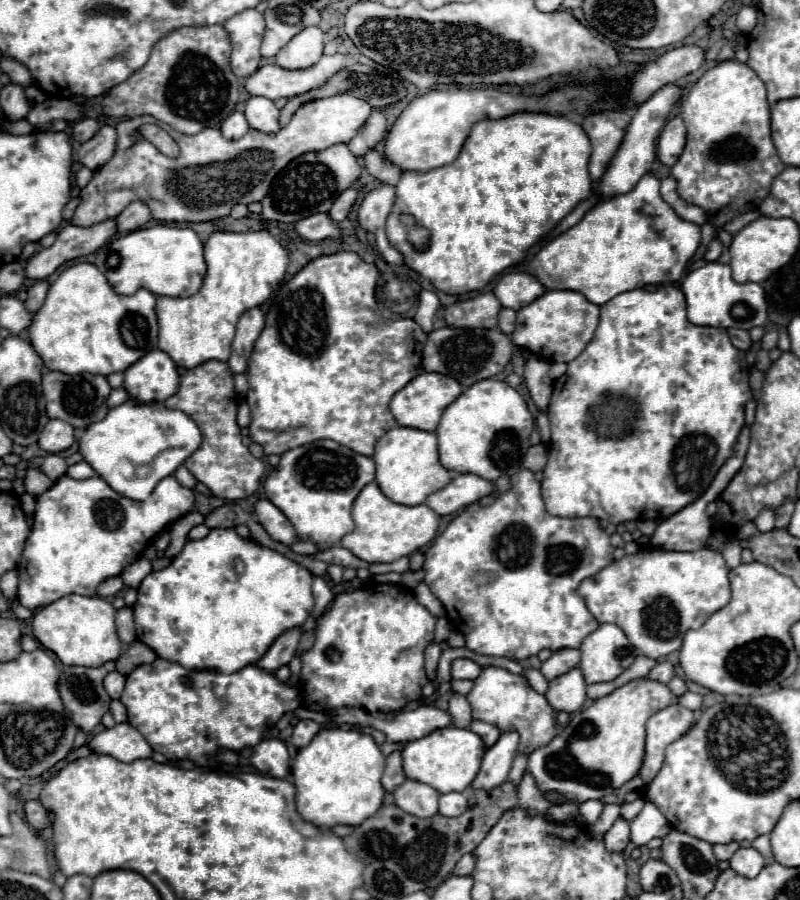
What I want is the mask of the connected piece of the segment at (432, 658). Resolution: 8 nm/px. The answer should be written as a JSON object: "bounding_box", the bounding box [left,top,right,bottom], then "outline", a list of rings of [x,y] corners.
{"bounding_box":[426,642,440,680],"outline":[[[434,642],[426,648],[426,676],[430,680],[436,678],[436,668],[438,668],[438,658],[440,658],[440,646]]]}

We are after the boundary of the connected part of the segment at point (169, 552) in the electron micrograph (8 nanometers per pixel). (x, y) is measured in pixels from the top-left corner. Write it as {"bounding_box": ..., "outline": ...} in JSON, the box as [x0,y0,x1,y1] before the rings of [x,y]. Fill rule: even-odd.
{"bounding_box":[164,512,204,558],"outline":[[[190,512],[190,514],[178,518],[178,520],[170,526],[170,546],[166,548],[164,556],[166,556],[166,558],[178,556],[178,554],[182,552],[184,544],[188,542],[188,532],[190,532],[194,526],[202,524],[202,522],[204,522],[204,516],[198,514],[198,512]]]}

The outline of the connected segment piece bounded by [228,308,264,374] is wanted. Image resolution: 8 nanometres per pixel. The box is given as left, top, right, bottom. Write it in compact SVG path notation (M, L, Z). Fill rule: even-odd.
M250 308L240 316L236 336L232 342L232 356L228 360L228 368L234 374L246 372L250 350L254 348L254 342L262 330L264 330L264 312L260 308Z

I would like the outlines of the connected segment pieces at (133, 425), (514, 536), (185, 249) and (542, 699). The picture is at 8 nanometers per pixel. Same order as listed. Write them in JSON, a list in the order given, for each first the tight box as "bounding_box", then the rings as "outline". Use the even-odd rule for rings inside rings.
[{"bounding_box":[78,398,200,500],"outline":[[[134,398],[112,408],[104,420],[90,424],[78,440],[82,458],[112,490],[130,500],[146,500],[162,478],[174,474],[198,450],[200,442],[200,430],[190,416],[180,410],[168,410],[160,402],[138,404]]]},{"bounding_box":[424,470,614,662],"outline":[[[518,470],[518,474],[514,474],[510,482],[512,482],[512,486],[504,494],[498,494],[490,506],[480,506],[478,502],[474,502],[446,526],[446,530],[432,542],[432,546],[424,554],[424,572],[426,572],[426,586],[444,604],[448,620],[454,626],[454,630],[458,630],[458,632],[462,632],[466,636],[466,648],[468,650],[484,654],[484,656],[504,656],[504,658],[520,662],[520,660],[526,660],[530,656],[536,656],[544,648],[550,648],[550,650],[580,648],[582,640],[590,632],[594,632],[598,628],[596,618],[586,608],[584,598],[576,594],[576,588],[580,586],[580,582],[584,578],[594,576],[598,570],[602,570],[608,564],[612,564],[614,548],[610,544],[610,536],[598,526],[600,522],[596,518],[578,518],[578,522],[574,522],[574,534],[570,534],[570,518],[550,516],[546,512],[546,508],[544,508],[542,496],[540,496],[540,482],[536,482],[536,478],[534,478],[534,474],[530,470]]]},{"bounding_box":[96,224,206,298],"outline":[[[166,224],[140,228],[116,238],[114,242],[98,250],[96,266],[108,278],[116,294],[134,294],[136,290],[146,288],[156,296],[170,298],[186,294],[194,274],[206,274],[202,242],[196,232],[192,228],[176,228]]]},{"bounding_box":[466,666,556,754],"outline":[[[488,666],[482,670],[482,674],[474,680],[472,692],[466,696],[466,700],[472,706],[474,720],[488,722],[496,726],[502,734],[504,732],[518,732],[520,744],[518,754],[532,754],[534,750],[548,746],[552,738],[556,736],[556,720],[554,720],[554,708],[546,700],[546,696],[538,694],[524,676],[512,674],[504,668]]]}]

